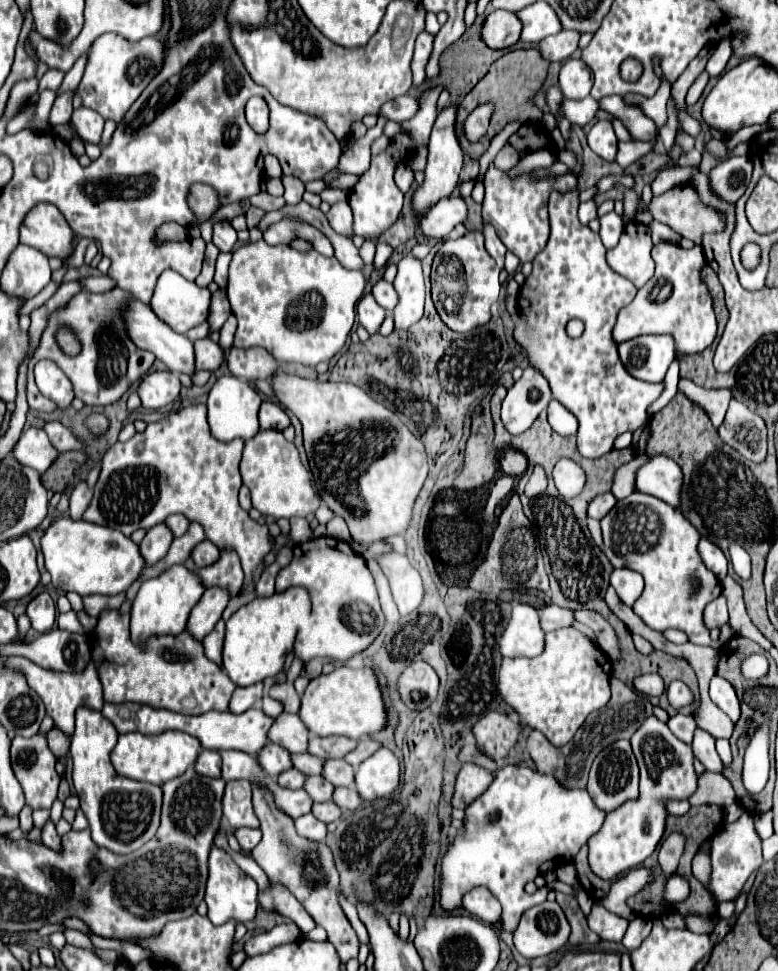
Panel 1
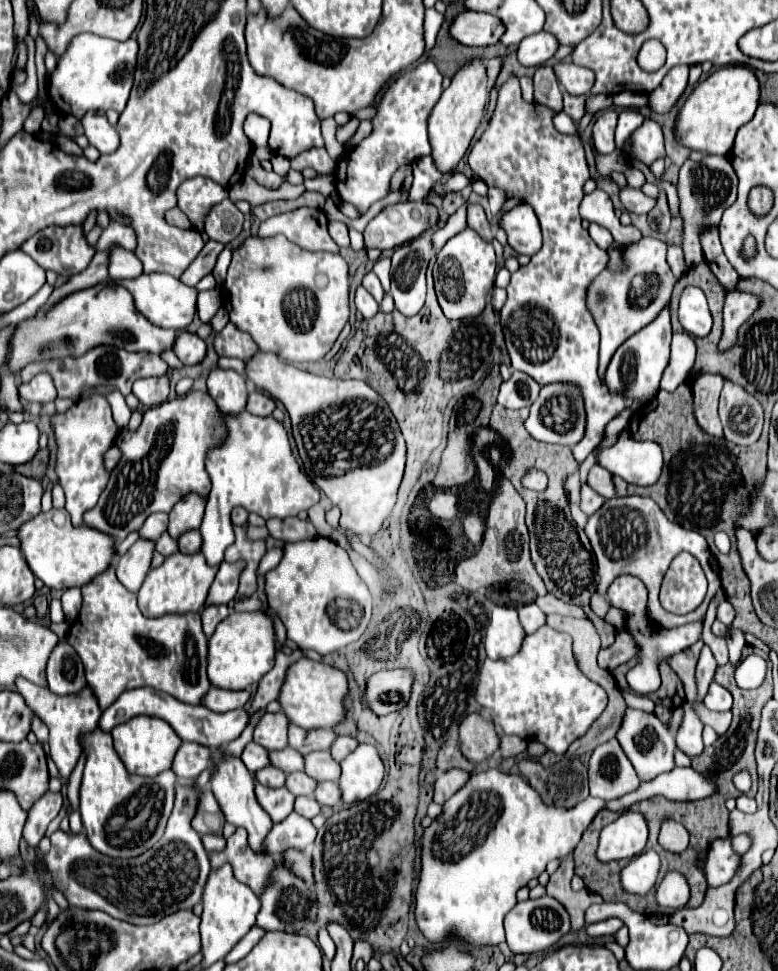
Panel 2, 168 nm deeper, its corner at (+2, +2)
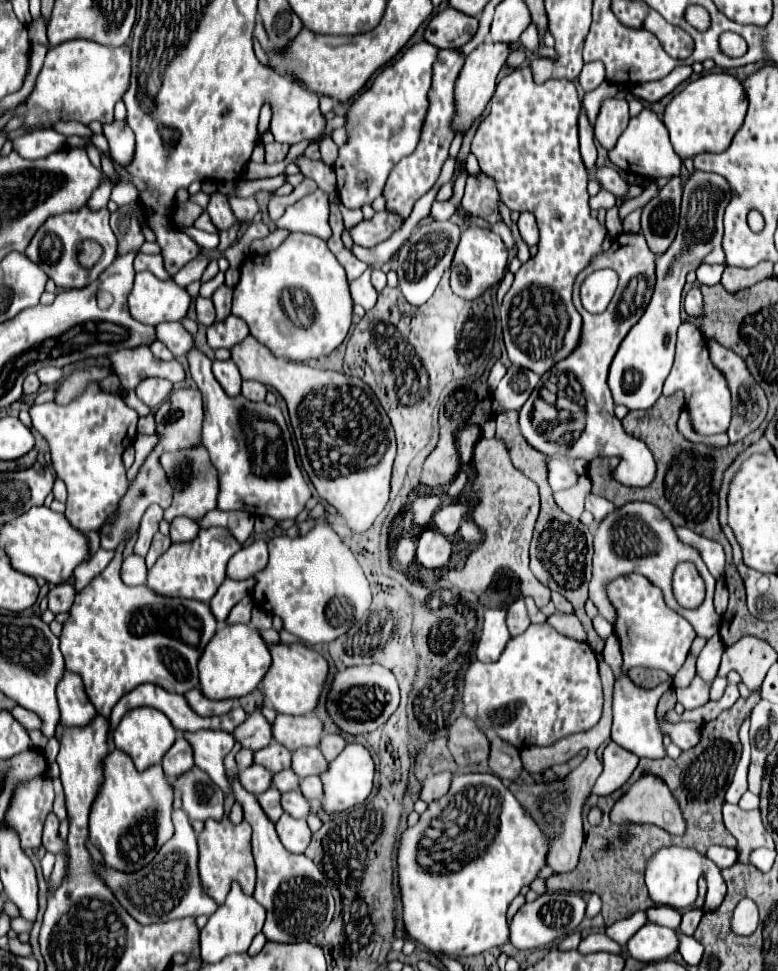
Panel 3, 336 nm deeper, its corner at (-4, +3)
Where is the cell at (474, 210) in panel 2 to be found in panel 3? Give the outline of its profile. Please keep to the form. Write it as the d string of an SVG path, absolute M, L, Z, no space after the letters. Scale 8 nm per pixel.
M483 171L479 175L467 177L463 207L469 213L483 217L491 225L495 225L499 221L499 201L501 195L497 191L497 183L493 181L493 177L485 175Z

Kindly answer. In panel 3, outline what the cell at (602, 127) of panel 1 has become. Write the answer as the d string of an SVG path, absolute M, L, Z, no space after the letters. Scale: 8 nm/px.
M609 97L601 103L599 115L595 121L595 137L605 147L611 149L617 143L617 137L625 131L629 123L629 107L625 99Z

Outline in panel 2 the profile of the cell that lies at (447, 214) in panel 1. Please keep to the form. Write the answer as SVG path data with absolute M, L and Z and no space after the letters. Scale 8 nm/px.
M399 202L381 210L377 218L365 228L367 248L397 248L415 240L425 230L435 228L439 222L439 208L429 202Z

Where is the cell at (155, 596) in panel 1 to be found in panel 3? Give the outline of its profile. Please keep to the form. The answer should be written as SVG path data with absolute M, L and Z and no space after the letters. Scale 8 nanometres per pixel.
M223 527L199 529L199 535L193 541L171 543L171 547L157 559L157 563L147 571L147 585L159 595L169 597L187 597L209 603L217 593L219 585L227 577L227 561L241 549L235 537Z

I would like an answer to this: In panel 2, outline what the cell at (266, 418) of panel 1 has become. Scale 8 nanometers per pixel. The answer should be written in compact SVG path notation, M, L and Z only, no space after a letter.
M251 392L247 402L247 412L255 416L271 416L275 410L275 400L263 392Z

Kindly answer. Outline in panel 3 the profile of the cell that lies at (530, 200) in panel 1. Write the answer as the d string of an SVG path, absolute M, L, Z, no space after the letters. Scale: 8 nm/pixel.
M521 213L519 221L517 221L517 227L519 227L521 237L527 245L537 245L539 243L539 229L537 229L535 217L531 213Z

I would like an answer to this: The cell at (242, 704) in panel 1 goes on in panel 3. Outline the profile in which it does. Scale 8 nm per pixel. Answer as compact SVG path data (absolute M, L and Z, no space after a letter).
M191 689L185 699L189 701L189 707L201 715L201 717L209 717L209 715L223 715L223 713L229 713L229 709L233 707L235 701L211 701L207 697L201 695L199 689Z

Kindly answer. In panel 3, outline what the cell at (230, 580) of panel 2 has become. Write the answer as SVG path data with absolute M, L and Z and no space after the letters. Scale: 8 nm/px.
M255 539L251 545L245 545L237 551L227 565L227 575L241 581L253 577L257 571L265 569L267 565L267 541Z

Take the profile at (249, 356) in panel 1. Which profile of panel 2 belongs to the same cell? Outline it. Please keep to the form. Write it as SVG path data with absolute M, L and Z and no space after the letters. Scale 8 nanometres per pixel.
M227 324L219 334L215 334L215 350L219 356L239 358L239 360L247 362L247 358L253 358L255 352L259 352L259 346L255 346L255 342L253 342L253 338L249 338L249 334Z

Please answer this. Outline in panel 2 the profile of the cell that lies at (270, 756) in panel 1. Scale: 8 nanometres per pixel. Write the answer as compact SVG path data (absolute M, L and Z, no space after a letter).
M249 742L245 746L241 760L245 762L249 772L257 772L257 770L263 770L265 766L271 766L271 762L267 762L267 750L263 750L263 746L255 742Z

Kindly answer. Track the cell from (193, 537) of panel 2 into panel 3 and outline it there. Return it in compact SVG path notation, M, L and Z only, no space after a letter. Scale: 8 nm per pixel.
M177 517L171 521L171 541L181 543L181 541L193 541L199 533L199 525L195 521L189 521L187 517Z

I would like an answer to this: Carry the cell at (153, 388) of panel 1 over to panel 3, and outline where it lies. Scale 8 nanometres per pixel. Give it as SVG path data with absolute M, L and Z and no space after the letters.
M145 379L137 385L135 393L137 397L151 409L157 409L171 393L173 383L165 381L165 379Z

